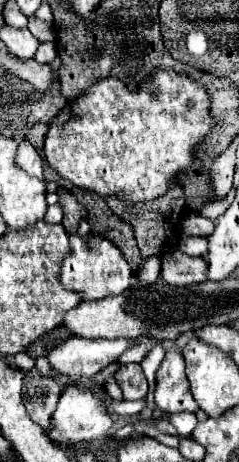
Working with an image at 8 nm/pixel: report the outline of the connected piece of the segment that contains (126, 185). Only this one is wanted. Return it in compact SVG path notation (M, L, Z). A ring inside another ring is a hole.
M156 70L150 74L150 78L144 82L144 86L140 86L138 90L130 90L124 82L120 82L118 78L104 78L98 80L96 84L92 84L84 94L80 94L78 98L66 102L66 106L60 110L58 116L52 118L50 122L50 130L46 134L46 142L44 142L44 156L46 162L52 170L56 170L62 178L70 180L74 186L78 188L86 188L86 190L94 190L100 196L116 196L126 204L138 204L138 202L148 202L154 198L160 198L166 194L166 190L178 182L178 174L180 172L188 172L194 160L194 152L198 148L198 144L212 132L214 128L214 118L210 114L210 94L206 90L206 86L198 80L192 80L184 74L176 74L174 70Z

